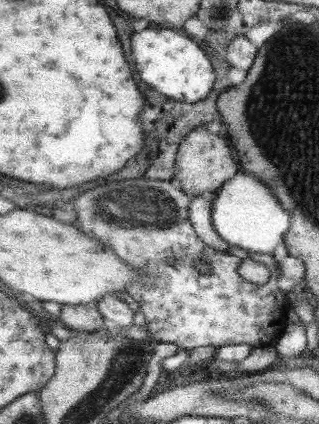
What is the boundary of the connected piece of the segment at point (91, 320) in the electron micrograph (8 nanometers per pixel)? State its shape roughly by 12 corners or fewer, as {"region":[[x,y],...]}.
{"region":[[97,304],[62,305],[58,321],[76,332],[109,327]]}

